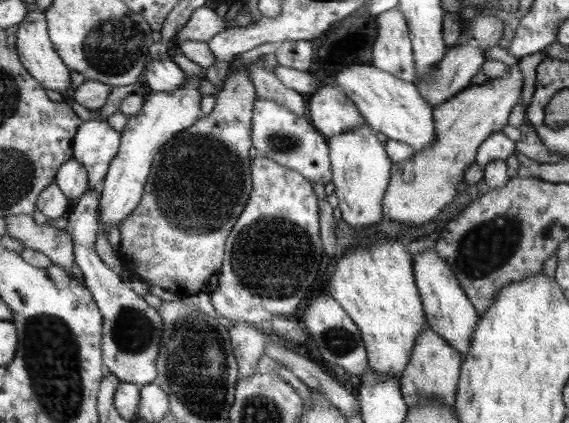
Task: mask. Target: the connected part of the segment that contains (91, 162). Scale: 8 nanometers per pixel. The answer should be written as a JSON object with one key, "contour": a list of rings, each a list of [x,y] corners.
{"contour":[[[106,120],[83,121],[76,128],[74,133],[74,157],[87,173],[87,189],[99,187],[97,184],[103,181],[103,177],[107,172],[110,160],[116,155],[119,148],[119,133],[116,133]]]}

